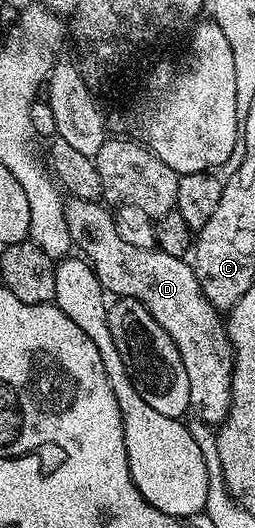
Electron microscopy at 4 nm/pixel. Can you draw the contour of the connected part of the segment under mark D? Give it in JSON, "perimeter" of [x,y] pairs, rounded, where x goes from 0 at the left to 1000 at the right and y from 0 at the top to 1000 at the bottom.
{"perimeter":[[[396,390],[396,445],[380,445],[380,491],[341,492],[388,525],[404,549],[443,563],[525,566],[545,570],[655,623],[655,638],[686,646],[686,661],[702,661],[702,676],[718,676],[718,699],[733,699],[733,722],[749,737],[741,761],[753,784],[784,799],[824,805],[878,801],[898,780],[906,759],[906,714],[914,712],[914,653],[898,646],[898,629],[851,583],[827,580],[812,563],[796,563],[796,547],[765,525],[753,500],[725,491],[678,487],[671,481],[576,470],[529,470],[482,455],[459,438],[447,405]]]}

